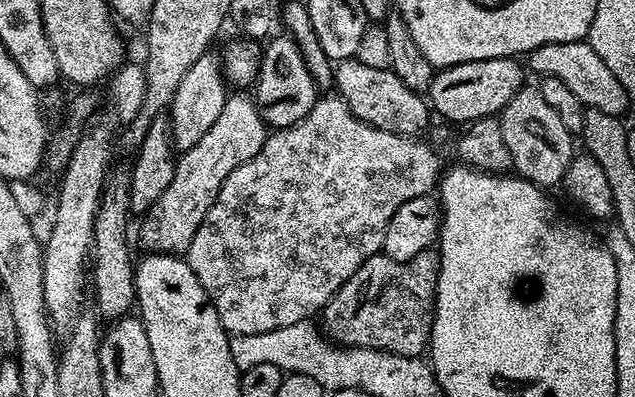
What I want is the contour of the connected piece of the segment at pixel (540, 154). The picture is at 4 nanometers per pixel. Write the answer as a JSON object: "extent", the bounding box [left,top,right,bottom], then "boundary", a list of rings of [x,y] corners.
{"extent":[498,86,573,190],"boundary":[[[524,86],[504,106],[498,117],[501,122],[501,134],[505,134],[505,146],[509,146],[512,169],[522,179],[537,184],[544,190],[551,190],[554,184],[562,185],[573,159],[571,140],[573,133],[561,122],[557,110],[541,98],[537,86]]]}

